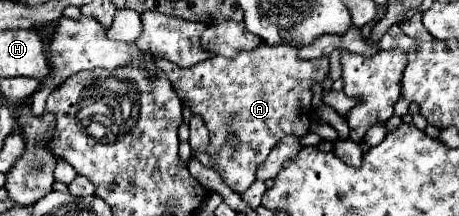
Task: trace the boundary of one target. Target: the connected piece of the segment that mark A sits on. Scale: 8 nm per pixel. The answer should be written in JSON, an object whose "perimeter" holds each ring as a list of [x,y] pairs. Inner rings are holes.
{"perimeter":[[[259,45],[251,51],[241,51],[233,59],[225,59],[221,55],[215,55],[209,61],[197,63],[195,67],[181,69],[165,59],[151,59],[157,69],[167,73],[175,93],[185,101],[193,113],[201,115],[205,119],[205,125],[211,133],[207,155],[211,155],[213,169],[221,175],[221,179],[235,191],[243,193],[251,187],[255,181],[257,167],[267,159],[271,149],[277,145],[277,141],[285,135],[297,135],[303,137],[309,131],[309,101],[313,99],[313,83],[323,83],[329,73],[329,57],[303,61],[297,57],[299,49],[293,49],[291,45]],[[225,133],[233,133],[241,145],[237,149],[221,149],[225,145]]]}

